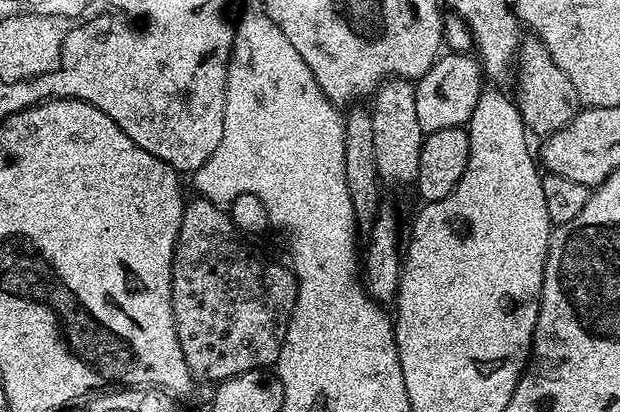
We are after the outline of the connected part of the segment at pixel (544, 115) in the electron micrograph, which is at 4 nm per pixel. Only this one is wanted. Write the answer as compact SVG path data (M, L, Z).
M536 36L527 37L518 48L517 86L518 111L522 114L526 129L531 135L555 134L560 128L569 124L579 112L580 103L576 96L576 88L572 88L572 80L568 80L568 76L564 76L564 72L556 64L556 60L552 60L546 45Z

